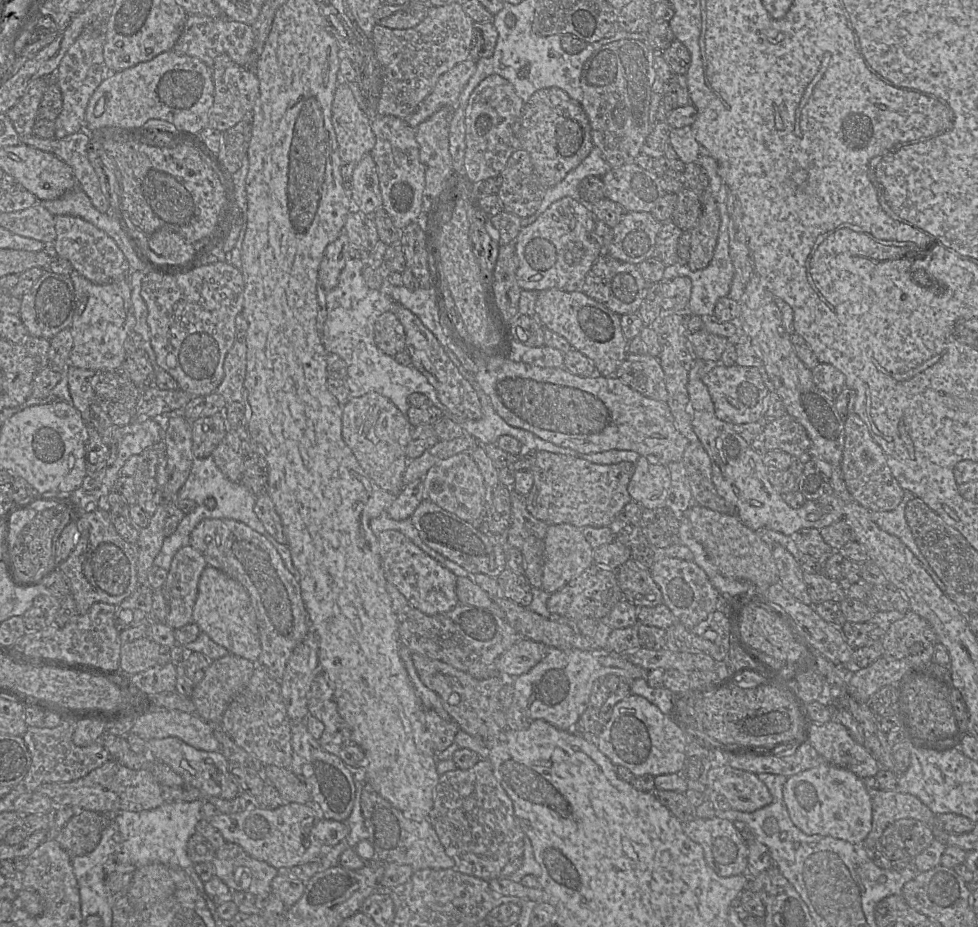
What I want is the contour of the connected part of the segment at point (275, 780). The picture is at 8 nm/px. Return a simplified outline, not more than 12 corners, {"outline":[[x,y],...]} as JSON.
{"outline":[[265,766],[267,783],[285,803],[311,805],[304,782],[290,769]]}

